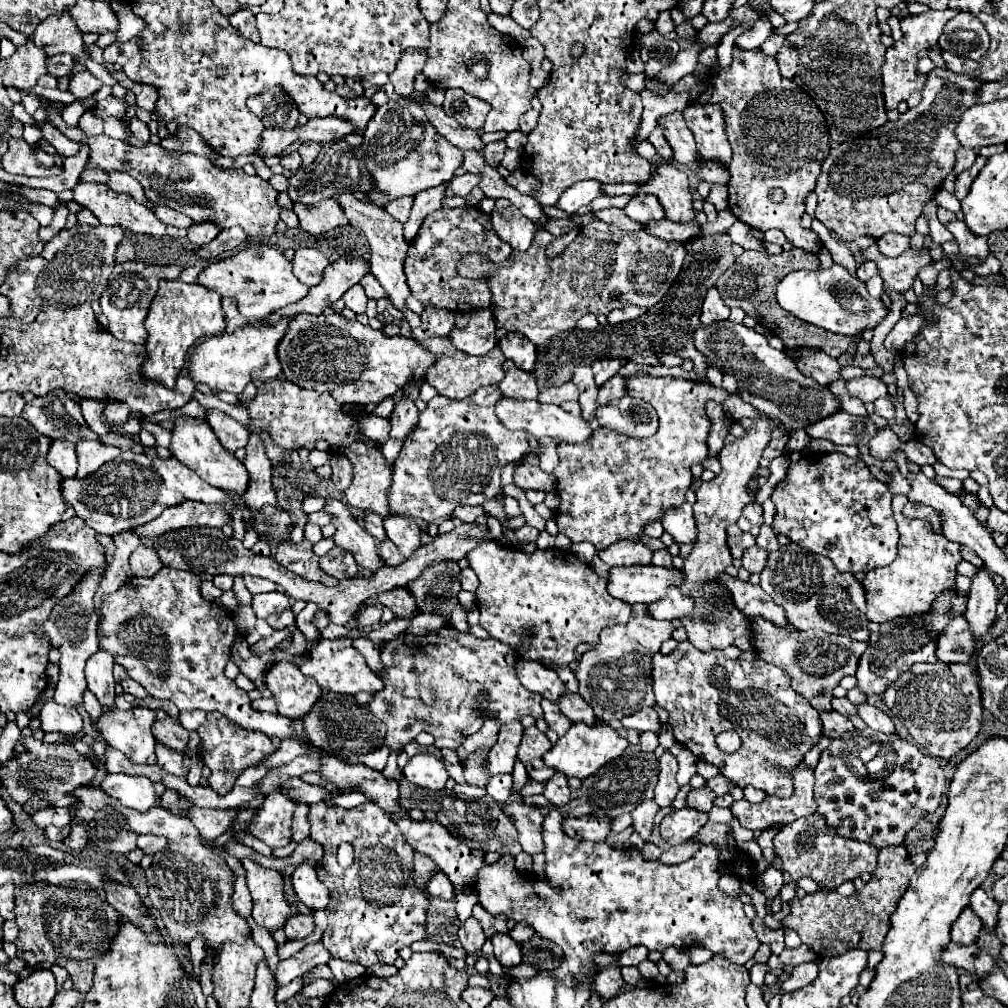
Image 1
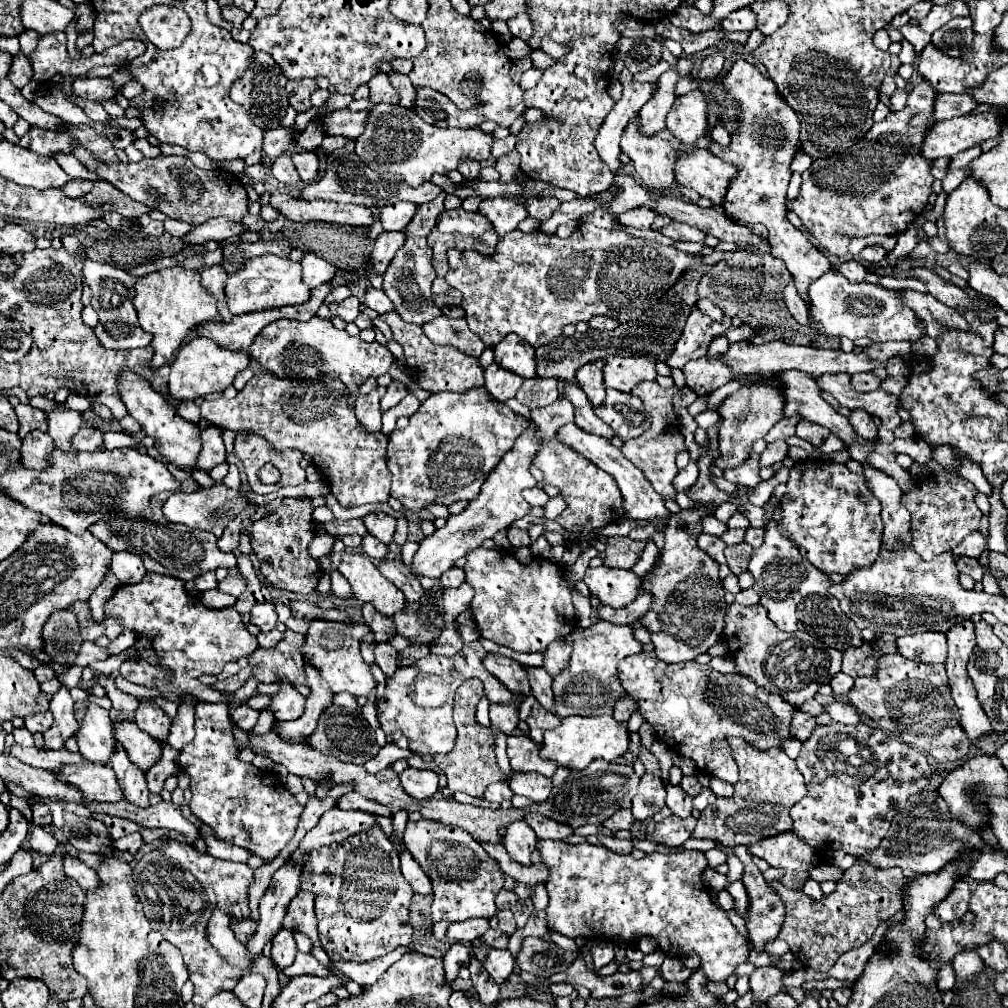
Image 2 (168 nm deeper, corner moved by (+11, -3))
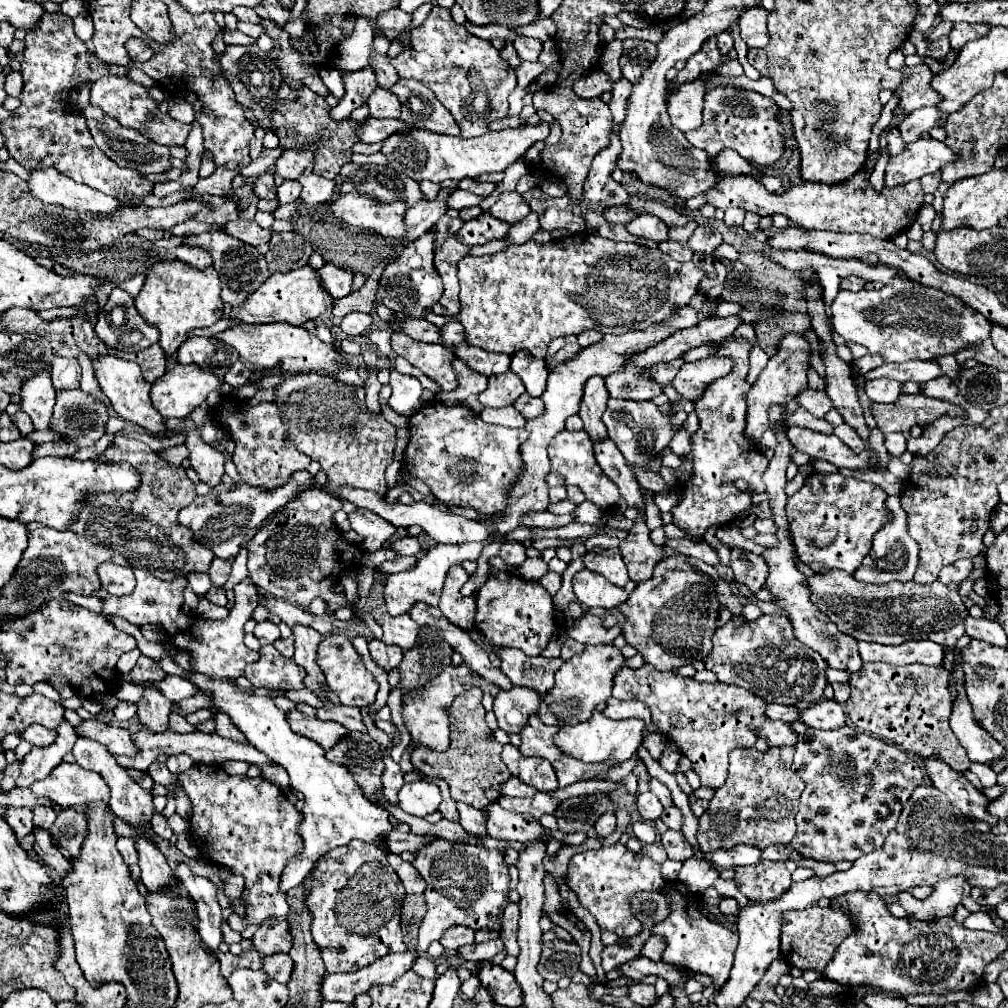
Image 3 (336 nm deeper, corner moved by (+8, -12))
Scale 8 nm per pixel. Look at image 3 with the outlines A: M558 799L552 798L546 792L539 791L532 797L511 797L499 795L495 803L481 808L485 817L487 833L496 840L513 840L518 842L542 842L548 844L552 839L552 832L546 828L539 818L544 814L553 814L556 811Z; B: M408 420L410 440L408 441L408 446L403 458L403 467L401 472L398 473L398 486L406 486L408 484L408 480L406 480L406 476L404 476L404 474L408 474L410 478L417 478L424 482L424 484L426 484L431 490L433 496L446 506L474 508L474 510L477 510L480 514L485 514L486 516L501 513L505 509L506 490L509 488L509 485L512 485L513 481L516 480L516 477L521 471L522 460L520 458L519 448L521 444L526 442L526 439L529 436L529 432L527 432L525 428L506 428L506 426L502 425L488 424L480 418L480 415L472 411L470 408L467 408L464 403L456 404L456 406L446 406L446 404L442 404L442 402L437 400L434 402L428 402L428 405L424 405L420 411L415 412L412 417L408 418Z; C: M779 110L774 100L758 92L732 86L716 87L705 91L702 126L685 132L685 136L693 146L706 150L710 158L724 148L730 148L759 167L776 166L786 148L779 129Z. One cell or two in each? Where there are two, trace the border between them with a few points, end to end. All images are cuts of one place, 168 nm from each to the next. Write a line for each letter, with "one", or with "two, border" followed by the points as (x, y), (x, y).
A: two, border (495, 803), (504, 810), (529, 814), (538, 819)
B: one
C: one

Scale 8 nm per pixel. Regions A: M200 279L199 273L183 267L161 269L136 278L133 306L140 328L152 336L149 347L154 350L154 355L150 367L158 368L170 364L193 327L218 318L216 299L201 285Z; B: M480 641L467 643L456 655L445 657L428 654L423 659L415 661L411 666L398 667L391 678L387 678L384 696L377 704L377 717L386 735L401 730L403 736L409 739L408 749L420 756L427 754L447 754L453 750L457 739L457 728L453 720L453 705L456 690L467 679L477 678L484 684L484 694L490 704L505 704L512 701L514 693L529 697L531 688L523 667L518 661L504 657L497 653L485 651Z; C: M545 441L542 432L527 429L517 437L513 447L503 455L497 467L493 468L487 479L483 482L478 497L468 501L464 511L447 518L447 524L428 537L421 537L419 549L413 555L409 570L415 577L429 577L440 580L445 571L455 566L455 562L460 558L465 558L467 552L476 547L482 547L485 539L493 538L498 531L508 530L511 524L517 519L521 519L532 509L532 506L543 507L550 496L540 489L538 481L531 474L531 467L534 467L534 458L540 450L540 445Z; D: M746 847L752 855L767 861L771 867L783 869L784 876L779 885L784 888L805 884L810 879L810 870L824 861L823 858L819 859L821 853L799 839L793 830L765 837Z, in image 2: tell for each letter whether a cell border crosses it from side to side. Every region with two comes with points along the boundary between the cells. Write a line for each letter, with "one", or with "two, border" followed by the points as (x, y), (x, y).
A: one
B: two, border (488, 653), (482, 658), (482, 664), (502, 684), (514, 692)
C: two, border (536, 486), (528, 487), (521, 493), (532, 505)
D: one

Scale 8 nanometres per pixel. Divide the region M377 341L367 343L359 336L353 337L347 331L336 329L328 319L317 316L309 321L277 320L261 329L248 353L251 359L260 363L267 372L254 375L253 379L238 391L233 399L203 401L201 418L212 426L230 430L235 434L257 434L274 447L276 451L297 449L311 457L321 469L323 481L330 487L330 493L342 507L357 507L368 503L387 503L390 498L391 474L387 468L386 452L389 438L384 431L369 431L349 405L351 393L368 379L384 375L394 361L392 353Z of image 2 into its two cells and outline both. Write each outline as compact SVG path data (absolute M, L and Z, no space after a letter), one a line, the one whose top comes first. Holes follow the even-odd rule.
M317 316L309 319L309 321L295 320L277 320L269 323L261 329L253 344L249 347L248 353L251 359L260 363L262 367L282 379L312 379L317 381L332 381L332 379L345 383L350 393L355 393L359 386L368 379L384 375L389 371L394 361L392 353L384 345L380 345L377 341L367 343L360 339L359 336L353 337L347 331L336 329L328 319L321 319Z
M270 372L254 375L253 379L238 391L233 399L203 401L201 418L212 426L230 430L235 434L257 434L274 447L276 451L297 449L311 457L312 462L321 469L323 481L330 487L330 493L342 507L357 507L368 503L387 503L390 498L391 474L387 468L386 452L389 438L384 431L369 431L349 405L350 391L345 383L317 381L312 379L282 379Z

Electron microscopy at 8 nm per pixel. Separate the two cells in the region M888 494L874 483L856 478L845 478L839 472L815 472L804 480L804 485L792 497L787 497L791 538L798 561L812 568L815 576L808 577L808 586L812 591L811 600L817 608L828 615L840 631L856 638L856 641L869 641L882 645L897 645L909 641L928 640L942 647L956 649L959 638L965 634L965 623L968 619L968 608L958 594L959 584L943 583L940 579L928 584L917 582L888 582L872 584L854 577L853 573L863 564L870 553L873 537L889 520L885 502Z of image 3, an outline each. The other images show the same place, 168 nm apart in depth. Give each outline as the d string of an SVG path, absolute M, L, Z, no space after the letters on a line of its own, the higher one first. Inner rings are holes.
M815 472L792 497L787 497L791 538L798 561L815 573L856 572L870 553L873 537L889 520L885 502L888 494L874 483L845 478L839 472Z
M845 571L816 573L808 577L808 586L812 591L811 600L817 608L828 615L840 631L856 638L856 641L869 641L882 645L897 645L909 641L928 640L942 647L956 649L959 638L965 634L965 623L968 619L968 608L958 594L959 584L943 583L940 579L928 584L917 582L888 582L872 584L863 582Z

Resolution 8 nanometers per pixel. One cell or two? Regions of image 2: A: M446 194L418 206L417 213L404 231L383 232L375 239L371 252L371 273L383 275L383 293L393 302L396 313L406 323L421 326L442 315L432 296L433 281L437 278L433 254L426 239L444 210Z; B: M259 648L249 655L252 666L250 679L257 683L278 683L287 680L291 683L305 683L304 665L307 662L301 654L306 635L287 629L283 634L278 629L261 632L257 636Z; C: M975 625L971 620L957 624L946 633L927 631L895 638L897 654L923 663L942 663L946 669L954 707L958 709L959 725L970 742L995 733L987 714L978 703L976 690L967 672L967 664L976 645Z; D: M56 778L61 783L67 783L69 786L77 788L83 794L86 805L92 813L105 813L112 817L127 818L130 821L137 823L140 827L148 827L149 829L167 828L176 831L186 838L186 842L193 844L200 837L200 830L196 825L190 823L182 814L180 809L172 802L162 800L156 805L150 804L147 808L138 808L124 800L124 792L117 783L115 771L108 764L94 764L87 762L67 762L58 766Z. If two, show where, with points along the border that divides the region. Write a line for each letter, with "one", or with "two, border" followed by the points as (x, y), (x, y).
A: two, border (405, 230), (402, 246), (392, 256), (383, 274)
B: two, border (284, 634), (273, 646), (259, 646)
C: two, border (946, 634), (947, 651), (944, 664)
D: two, border (123, 800), (104, 801), (85, 801)

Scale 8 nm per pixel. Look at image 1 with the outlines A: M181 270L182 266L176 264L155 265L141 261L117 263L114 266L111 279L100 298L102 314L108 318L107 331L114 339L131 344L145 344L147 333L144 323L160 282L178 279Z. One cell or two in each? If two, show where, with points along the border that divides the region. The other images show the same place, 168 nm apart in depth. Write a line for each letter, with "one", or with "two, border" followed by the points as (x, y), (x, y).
A: one

